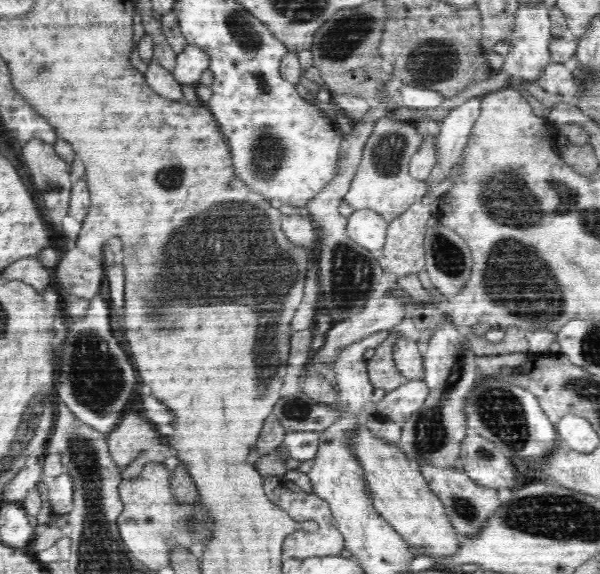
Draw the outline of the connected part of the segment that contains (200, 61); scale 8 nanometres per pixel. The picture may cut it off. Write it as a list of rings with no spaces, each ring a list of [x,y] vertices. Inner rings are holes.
[[[189,44],[176,55],[174,78],[181,83],[196,85],[204,71],[209,70],[210,57],[200,47]]]

